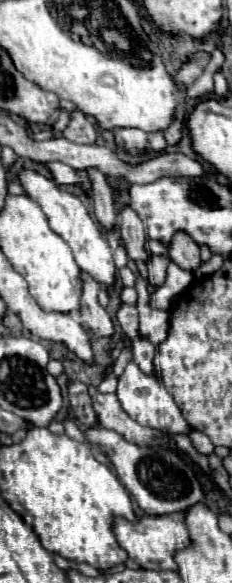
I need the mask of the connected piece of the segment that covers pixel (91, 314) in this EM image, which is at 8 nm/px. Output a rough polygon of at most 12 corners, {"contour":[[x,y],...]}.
{"contour":[[82,271],[80,317],[92,333],[110,337],[114,325],[98,303],[100,283]]}

